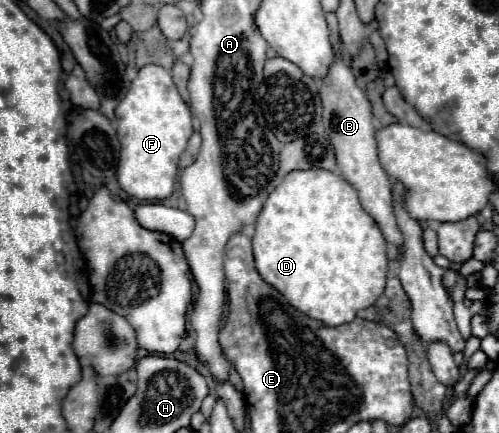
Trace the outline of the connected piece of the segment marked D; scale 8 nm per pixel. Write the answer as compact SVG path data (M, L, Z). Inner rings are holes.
M293 170L283 178L265 200L255 222L253 254L257 272L265 282L275 286L291 306L327 326L351 322L357 310L373 306L385 288L387 242L377 222L363 210L357 190L345 178L329 170Z

